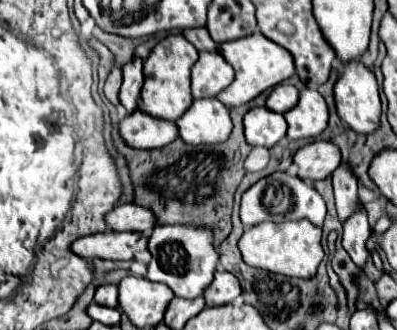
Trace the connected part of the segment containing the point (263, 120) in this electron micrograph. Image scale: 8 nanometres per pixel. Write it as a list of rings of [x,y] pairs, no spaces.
[[[251,108],[245,114],[245,140],[251,146],[275,146],[287,134],[287,122],[269,108]]]

